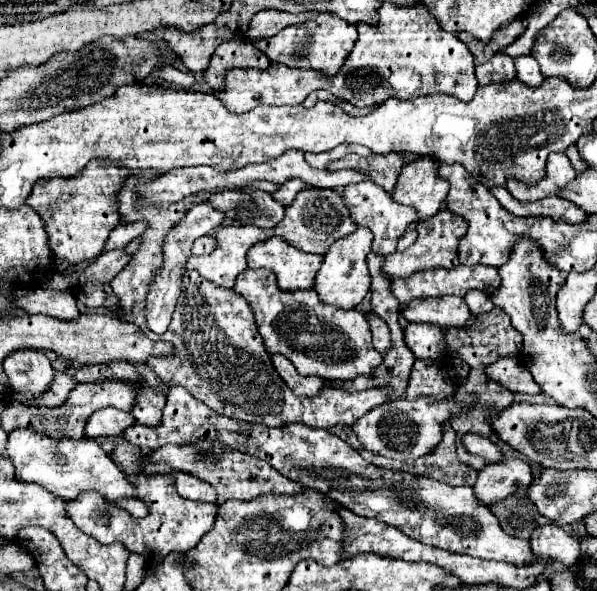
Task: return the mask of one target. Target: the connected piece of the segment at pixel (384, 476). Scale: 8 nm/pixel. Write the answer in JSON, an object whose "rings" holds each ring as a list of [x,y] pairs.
{"rings":[[[176,386],[168,392],[162,424],[158,428],[134,424],[124,432],[124,436],[130,444],[136,444],[140,448],[146,446],[150,450],[156,450],[164,444],[194,442],[198,438],[220,440],[228,448],[242,450],[266,460],[292,482],[328,494],[332,500],[340,502],[340,506],[352,510],[354,514],[376,518],[380,522],[396,526],[418,542],[452,550],[456,554],[468,554],[484,560],[502,560],[516,566],[526,566],[538,560],[528,540],[506,534],[500,528],[496,516],[486,506],[480,506],[480,502],[476,502],[474,490],[470,486],[448,486],[432,478],[378,468],[366,462],[358,454],[358,450],[350,448],[344,440],[328,430],[302,424],[268,428],[264,424],[250,424],[236,418],[226,418],[216,414],[204,402],[192,398],[188,390]]]}

